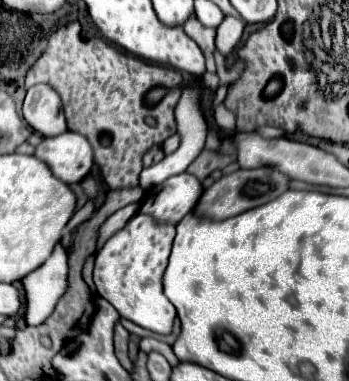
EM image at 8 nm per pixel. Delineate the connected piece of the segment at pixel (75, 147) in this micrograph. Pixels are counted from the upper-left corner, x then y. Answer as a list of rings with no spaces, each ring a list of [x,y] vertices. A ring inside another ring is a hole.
[[[70,130],[52,138],[44,138],[36,146],[34,156],[48,164],[52,174],[66,184],[80,182],[94,164],[88,140]]]

